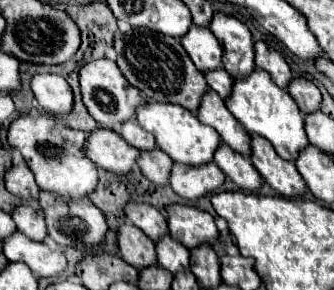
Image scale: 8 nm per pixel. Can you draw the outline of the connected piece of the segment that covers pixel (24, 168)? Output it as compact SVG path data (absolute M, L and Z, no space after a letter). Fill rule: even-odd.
M22 161L18 165L12 165L6 175L6 189L12 193L12 195L18 195L18 197L24 197L24 199L38 199L38 185L34 181L34 175L30 173L28 165Z

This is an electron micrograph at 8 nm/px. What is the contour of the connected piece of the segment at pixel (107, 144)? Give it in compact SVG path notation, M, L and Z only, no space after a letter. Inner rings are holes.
M102 127L86 135L82 151L98 167L116 175L126 175L140 155L140 151L128 145L116 131Z

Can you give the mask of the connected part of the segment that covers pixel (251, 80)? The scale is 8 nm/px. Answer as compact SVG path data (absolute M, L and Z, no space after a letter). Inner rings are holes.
M254 69L250 75L236 79L234 91L226 99L226 105L248 133L258 133L266 137L276 149L276 153L286 161L296 161L294 157L298 157L298 153L308 145L308 137L304 131L304 115L300 113L288 91L278 87L264 69Z

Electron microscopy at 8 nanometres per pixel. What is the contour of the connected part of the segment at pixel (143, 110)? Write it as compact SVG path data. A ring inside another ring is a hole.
M144 103L136 109L136 121L140 123L140 127L154 135L156 145L162 147L162 151L166 151L174 161L184 165L210 163L220 145L220 137L214 129L200 123L194 113L174 103Z

